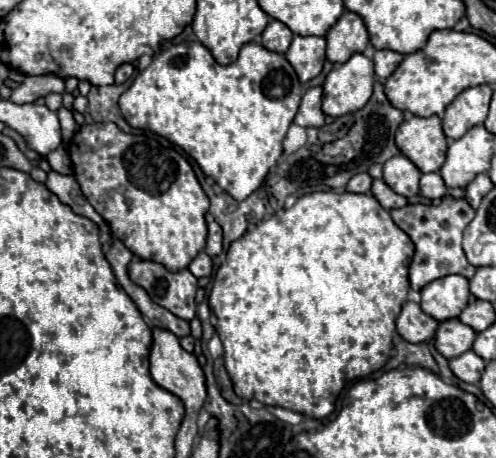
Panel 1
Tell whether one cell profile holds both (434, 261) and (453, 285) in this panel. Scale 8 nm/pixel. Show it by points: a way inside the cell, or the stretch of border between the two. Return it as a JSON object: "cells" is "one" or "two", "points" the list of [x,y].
{"cells":"two","points":[[418,295],[430,282],[435,282],[440,278],[460,275],[469,281]]}

